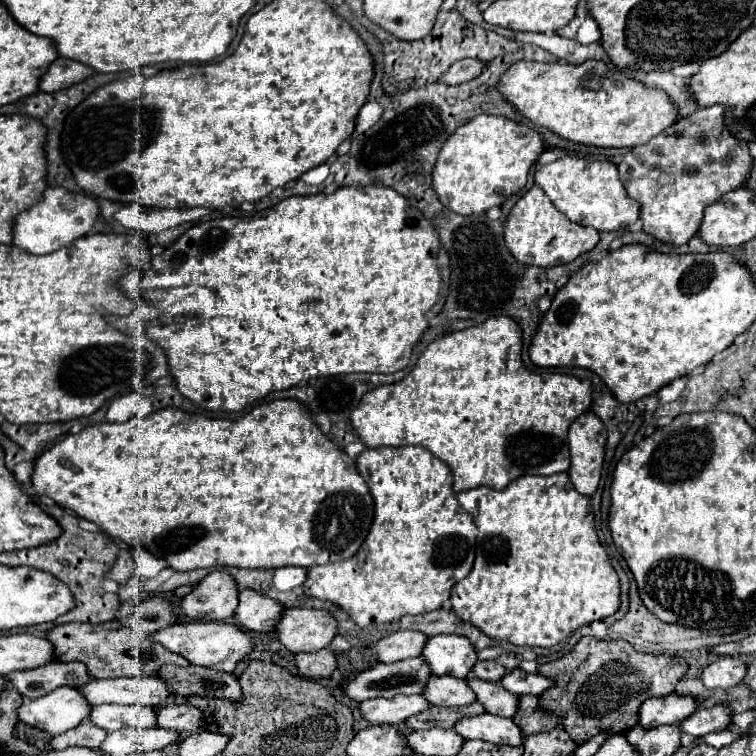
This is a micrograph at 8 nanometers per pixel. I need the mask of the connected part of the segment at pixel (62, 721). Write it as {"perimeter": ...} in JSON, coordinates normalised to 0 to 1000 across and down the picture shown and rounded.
{"perimeter":[[[81,907],[81,910],[70,913],[67,918],[54,921],[49,926],[33,926],[25,937],[25,952],[73,974],[73,971],[83,971],[83,968],[104,960],[107,955],[112,955],[115,942],[120,942],[120,931],[115,931],[110,915],[104,910]]]}

